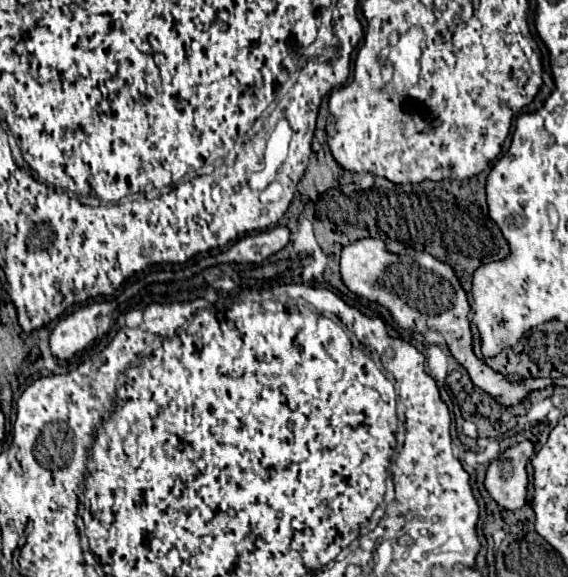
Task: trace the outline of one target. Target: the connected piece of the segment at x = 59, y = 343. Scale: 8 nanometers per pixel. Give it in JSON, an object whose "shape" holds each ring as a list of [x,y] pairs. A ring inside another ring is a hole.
{"shape":[[[86,305],[64,317],[50,335],[50,351],[56,359],[70,359],[96,339],[98,305]]]}

